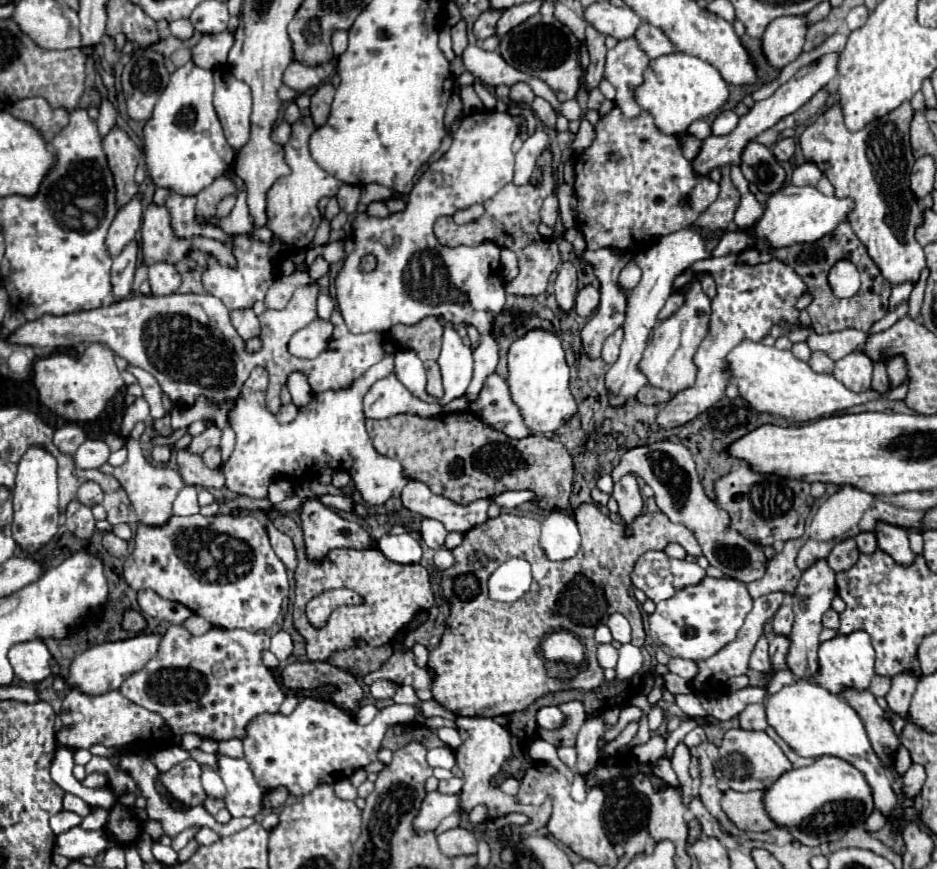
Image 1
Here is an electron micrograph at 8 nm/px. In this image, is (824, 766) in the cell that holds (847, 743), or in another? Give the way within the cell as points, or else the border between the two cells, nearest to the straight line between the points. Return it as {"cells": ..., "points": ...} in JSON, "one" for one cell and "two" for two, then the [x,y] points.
{"cells":"two","points":[[815,759],[828,755],[839,757],[839,759],[844,759],[847,763],[851,763],[865,777],[865,781],[871,787],[872,796]]}

